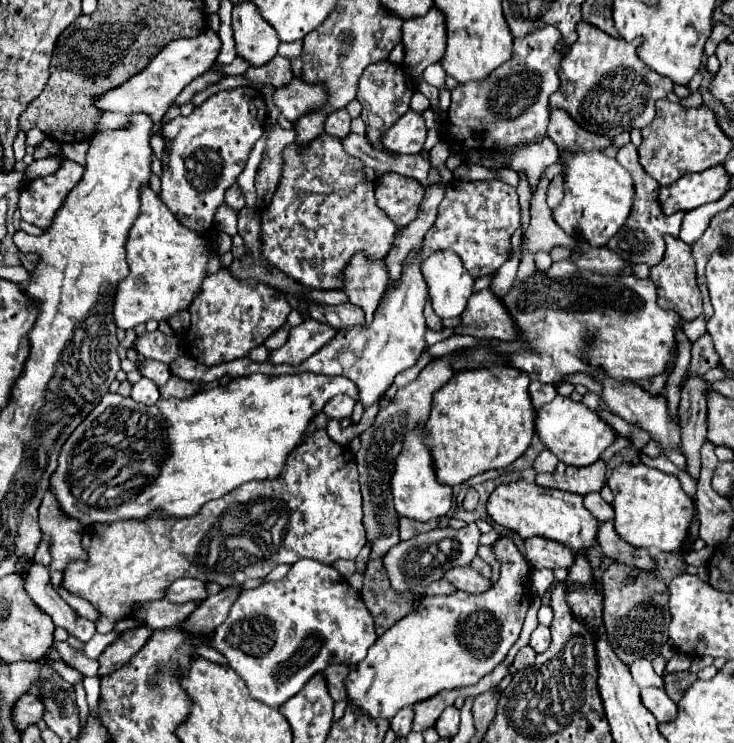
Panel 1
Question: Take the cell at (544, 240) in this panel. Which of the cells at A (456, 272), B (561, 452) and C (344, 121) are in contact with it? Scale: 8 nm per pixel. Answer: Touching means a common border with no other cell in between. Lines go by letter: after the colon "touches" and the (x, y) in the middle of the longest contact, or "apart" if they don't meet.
A: apart
B: apart
C: apart

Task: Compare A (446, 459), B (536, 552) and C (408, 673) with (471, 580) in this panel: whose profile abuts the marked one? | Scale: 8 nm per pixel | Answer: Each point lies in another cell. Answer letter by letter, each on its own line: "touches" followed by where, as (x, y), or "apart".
A: apart
B: apart
C: touches (473, 593)

